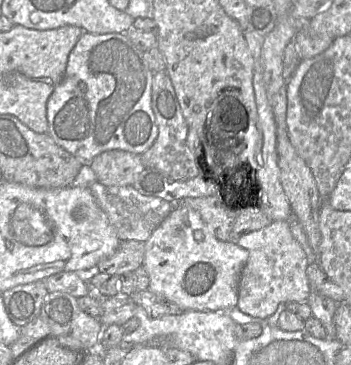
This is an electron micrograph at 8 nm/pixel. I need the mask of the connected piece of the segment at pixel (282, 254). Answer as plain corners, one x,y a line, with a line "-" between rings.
272,221
268,226
242,235
237,244
249,252
238,285
237,307
252,317
266,319
282,302
305,302
311,288
306,269
308,259
294,238
290,221

